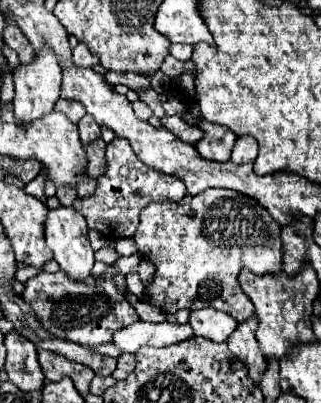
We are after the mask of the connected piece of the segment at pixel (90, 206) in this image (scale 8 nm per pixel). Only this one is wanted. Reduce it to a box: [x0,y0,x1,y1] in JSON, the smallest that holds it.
[73,137,187,241]

